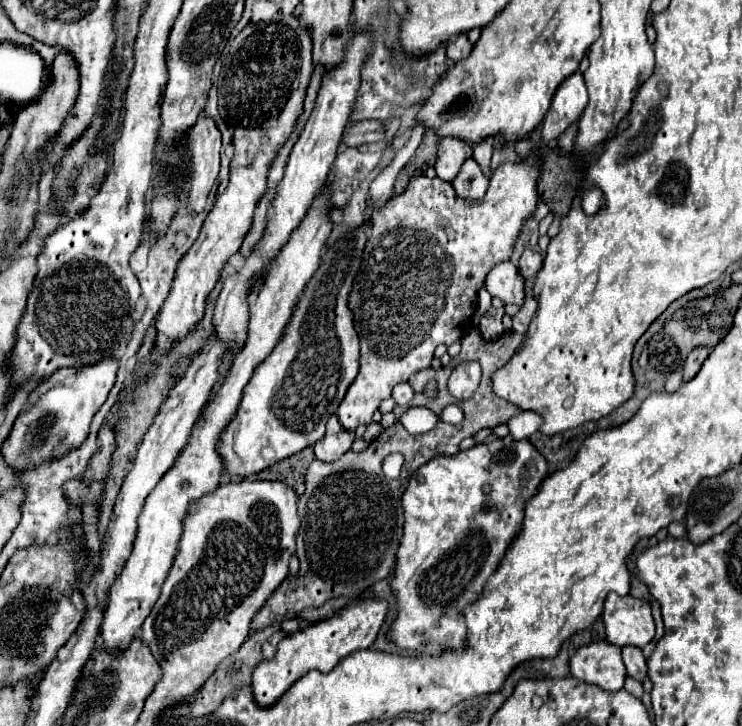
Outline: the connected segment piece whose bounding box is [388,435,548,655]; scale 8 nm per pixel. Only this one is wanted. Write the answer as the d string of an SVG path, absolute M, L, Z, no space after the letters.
M512 435L506 437L498 437L498 439L490 439L486 443L478 443L468 451L460 451L456 455L450 457L436 457L430 459L430 463L424 463L424 467L420 467L418 471L414 471L408 489L404 493L404 537L398 549L398 561L396 561L396 569L394 569L394 579L392 579L392 591L396 595L398 601L398 617L392 623L392 629L388 633L388 639L394 641L400 649L408 649L414 651L418 655L440 655L440 651L444 647L464 647L464 631L466 631L466 623L464 623L464 609L476 601L476 597L480 597L480 591L488 579L488 575L492 575L500 563L500 559L506 553L506 547L512 543L512 539L518 535L520 527L522 527L522 519L524 519L524 505L526 501L538 491L540 481L548 475L548 463L544 459L544 455L530 443L530 439L514 439Z

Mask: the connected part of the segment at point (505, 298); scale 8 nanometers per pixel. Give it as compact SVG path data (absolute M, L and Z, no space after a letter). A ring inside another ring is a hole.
M510 261L498 263L486 275L486 291L498 297L502 303L522 305L524 301L524 279Z

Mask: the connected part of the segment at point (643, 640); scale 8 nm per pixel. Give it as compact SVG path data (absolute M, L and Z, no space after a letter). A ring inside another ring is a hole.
M610 593L604 603L602 619L606 623L606 639L618 647L634 645L642 649L654 639L652 609L644 599Z

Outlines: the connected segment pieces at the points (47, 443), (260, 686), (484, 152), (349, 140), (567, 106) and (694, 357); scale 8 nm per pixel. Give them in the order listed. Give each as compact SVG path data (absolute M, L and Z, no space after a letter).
M104 359L96 367L64 367L52 373L40 387L36 387L16 419L10 437L4 441L2 455L14 469L38 465L52 457L64 455L72 447L78 447L88 437L88 427L94 413L104 405L110 389L116 383L118 361Z
M368 597L368 599L356 601L354 605L344 607L344 611L336 611L336 615L322 619L316 625L308 625L304 631L298 631L298 633L282 639L278 643L278 649L276 649L276 655L272 657L272 661L262 659L252 673L254 701L260 707L270 707L308 671L318 669L318 671L328 673L350 653L368 649L374 643L384 619L386 619L386 613L388 613L388 603L384 599Z
M484 139L484 143L480 143L480 145L476 145L476 147L474 147L474 155L472 155L472 157L480 163L480 167L482 167L482 171L484 171L486 175L490 175L492 141L494 141L494 139Z
M358 121L350 127L348 133L342 135L342 143L346 147L360 147L364 143L378 143L384 139L384 129L380 121Z
M582 73L570 75L556 91L552 105L546 113L546 119L542 123L540 141L536 147L546 147L552 139L556 139L564 129L568 129L572 123L576 123L588 103L588 91L582 79Z
M696 347L696 349L688 355L688 359L686 359L686 363L684 363L684 381L690 381L690 379L700 371L700 367L702 367L704 359L708 357L708 353L710 353L708 347Z

